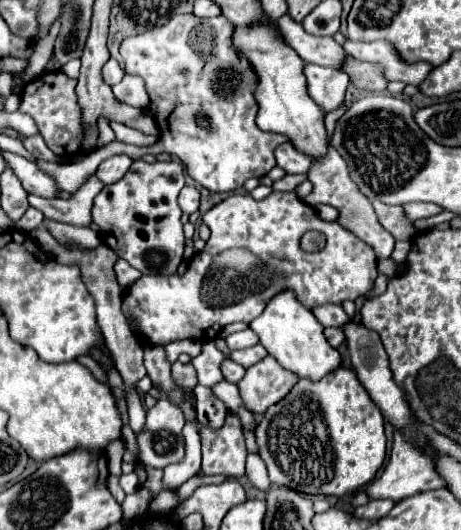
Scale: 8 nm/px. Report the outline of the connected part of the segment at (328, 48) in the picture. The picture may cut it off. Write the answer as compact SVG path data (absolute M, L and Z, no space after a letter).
M282 16L278 20L278 28L284 34L284 40L298 52L304 62L312 62L318 66L332 66L336 70L346 64L352 56L330 36L312 36L304 32L302 24L290 20L290 16Z

